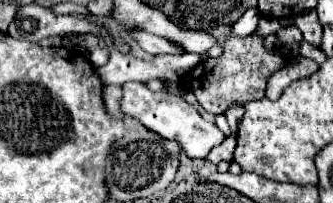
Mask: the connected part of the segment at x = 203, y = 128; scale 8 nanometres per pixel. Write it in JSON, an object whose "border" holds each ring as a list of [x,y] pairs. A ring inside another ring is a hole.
{"border":[[[125,83],[123,85],[123,101],[121,101],[123,113],[139,119],[147,129],[157,131],[157,135],[165,139],[173,139],[181,145],[181,149],[195,159],[207,159],[209,151],[223,143],[225,135],[217,129],[215,123],[207,123],[201,119],[197,109],[189,105],[183,97],[173,97],[165,93],[153,93],[143,83]]]}

